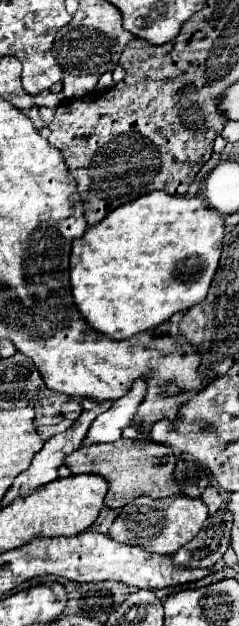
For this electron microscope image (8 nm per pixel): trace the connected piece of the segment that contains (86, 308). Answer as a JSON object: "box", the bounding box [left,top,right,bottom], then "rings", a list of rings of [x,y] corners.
{"box":[71,191,223,339],"rings":[[[161,191],[147,193],[131,203],[113,209],[103,221],[87,227],[85,237],[73,241],[71,251],[71,293],[87,325],[107,339],[129,339],[135,333],[157,327],[177,311],[187,311],[205,299],[223,245],[223,215],[209,209],[201,197],[185,199]]]}

